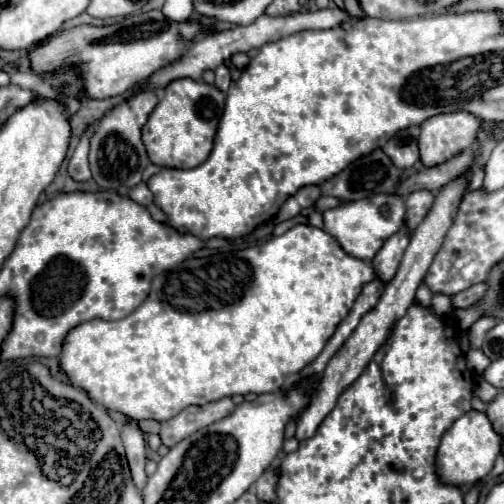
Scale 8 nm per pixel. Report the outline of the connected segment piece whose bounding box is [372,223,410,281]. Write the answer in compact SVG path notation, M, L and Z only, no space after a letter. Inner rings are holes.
M402 223L402 227L384 243L384 247L378 251L378 255L372 259L372 265L376 267L376 275L382 281L390 281L400 265L400 259L408 247L410 241L410 231L406 227L406 223Z

